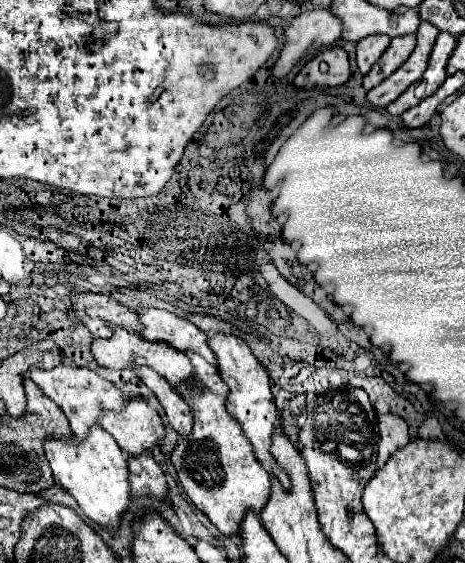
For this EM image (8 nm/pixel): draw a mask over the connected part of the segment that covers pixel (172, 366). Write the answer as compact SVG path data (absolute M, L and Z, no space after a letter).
M107 323L107 327L113 331L113 335L109 339L95 337L91 341L91 347L89 347L93 359L99 365L105 365L105 367L111 367L111 369L129 369L133 365L147 365L147 367L153 367L159 375L163 375L171 383L171 387L175 387L181 381L191 381L193 379L193 367L191 367L191 363L189 363L189 359L183 351L177 351L169 343L147 341L147 339L135 335L135 333L123 331L123 327L111 327L111 323Z

